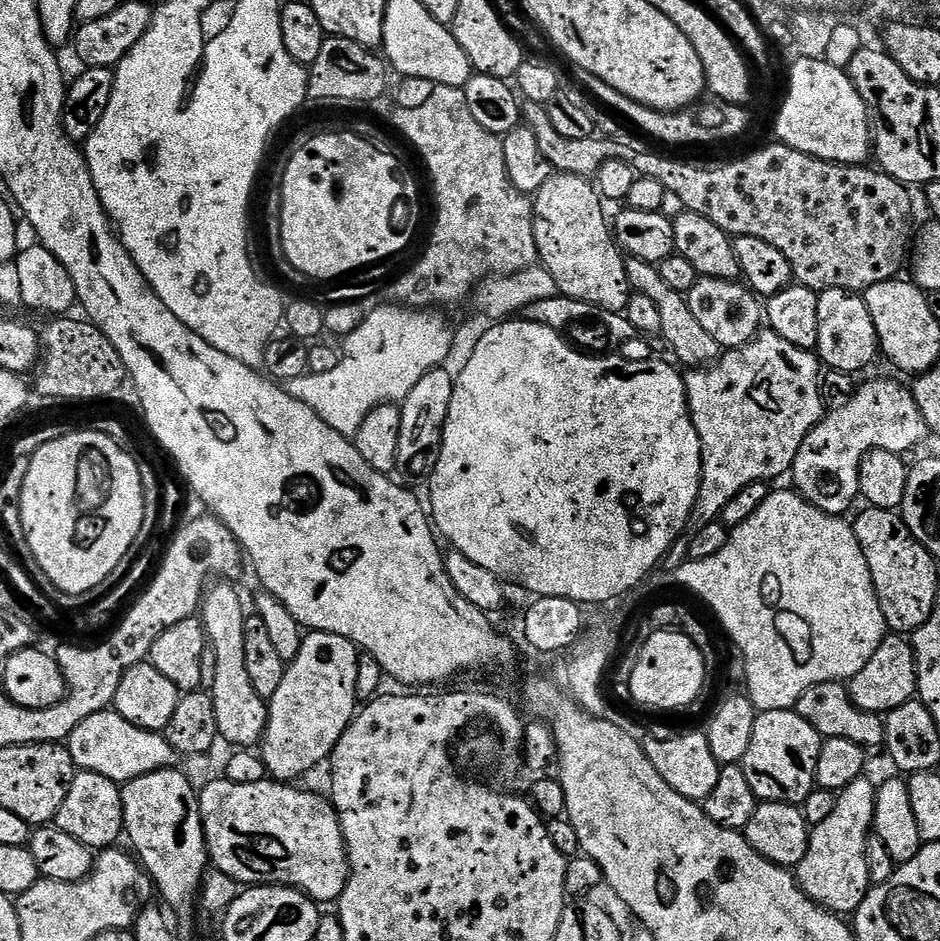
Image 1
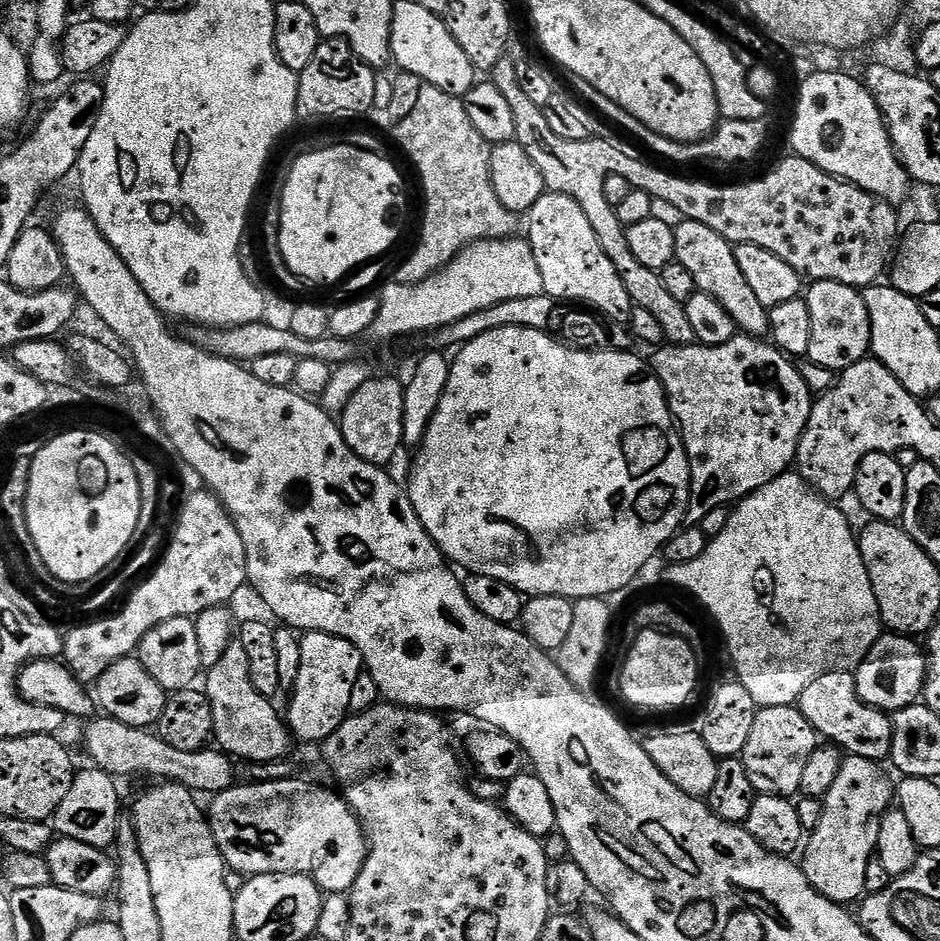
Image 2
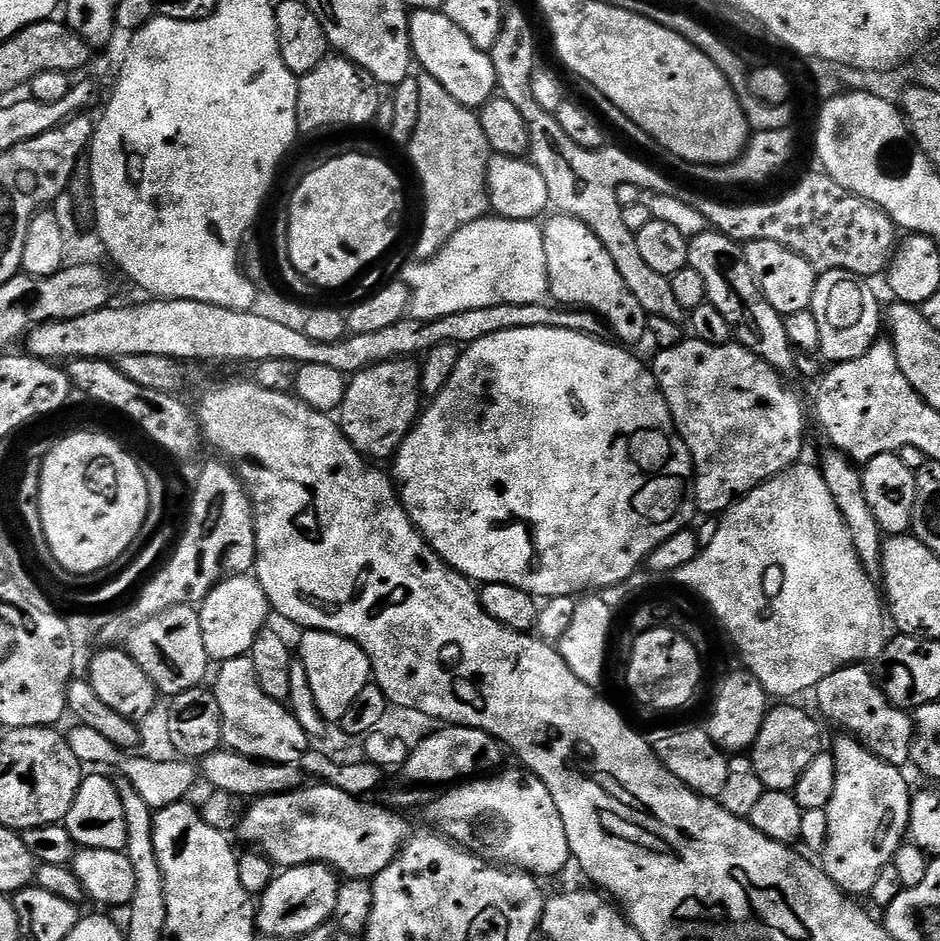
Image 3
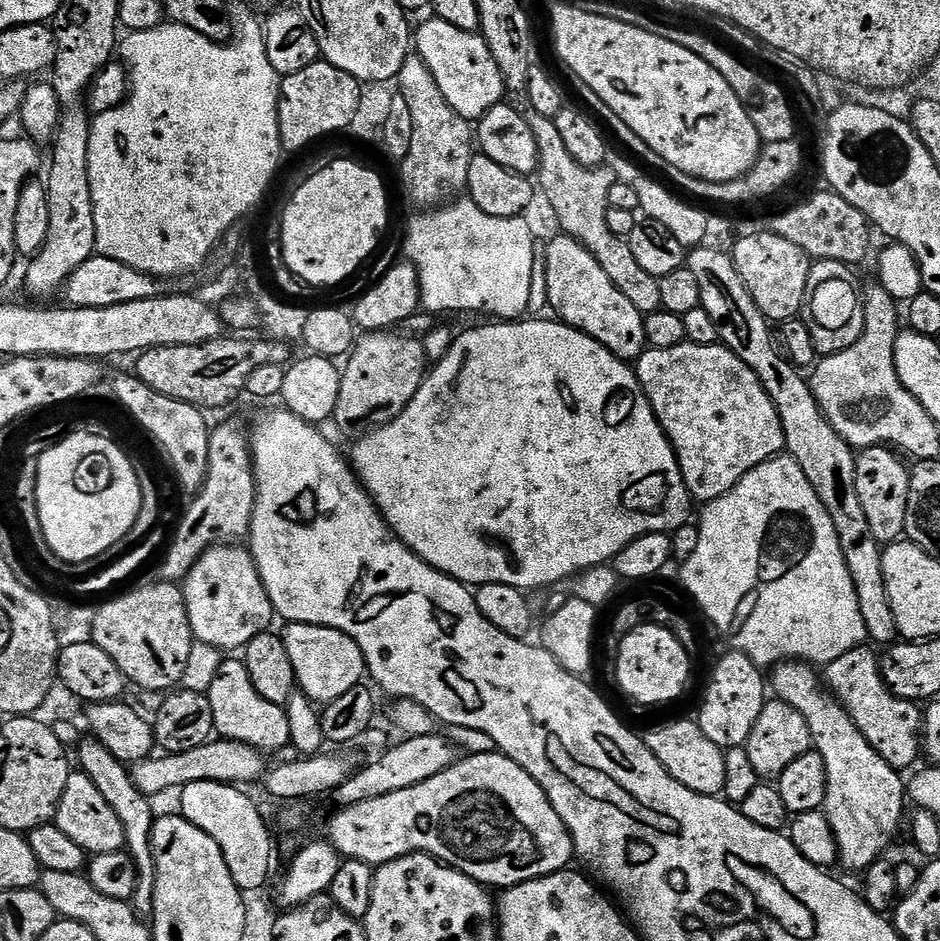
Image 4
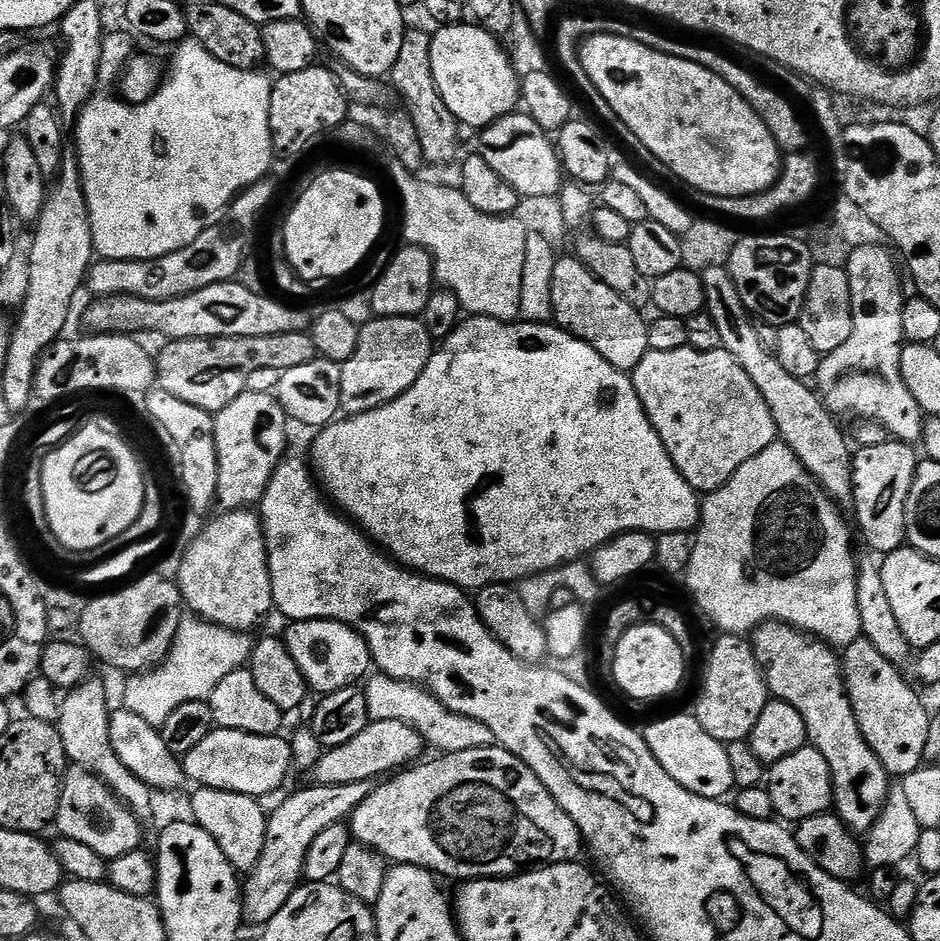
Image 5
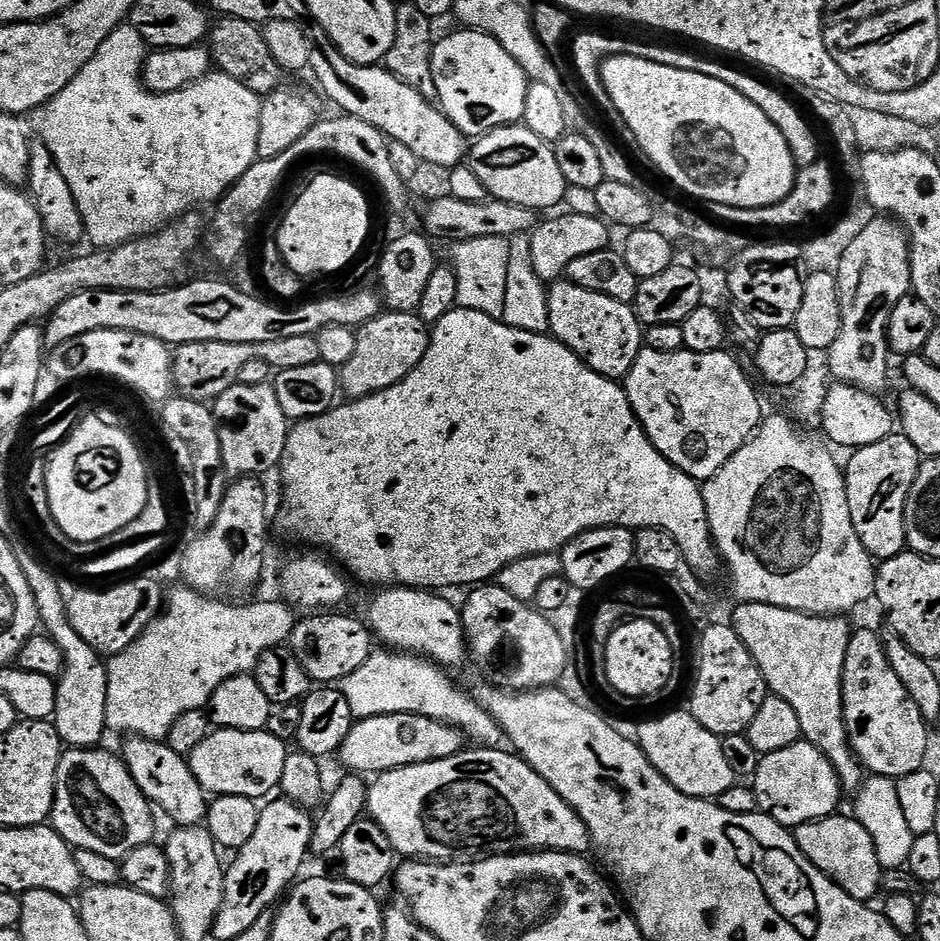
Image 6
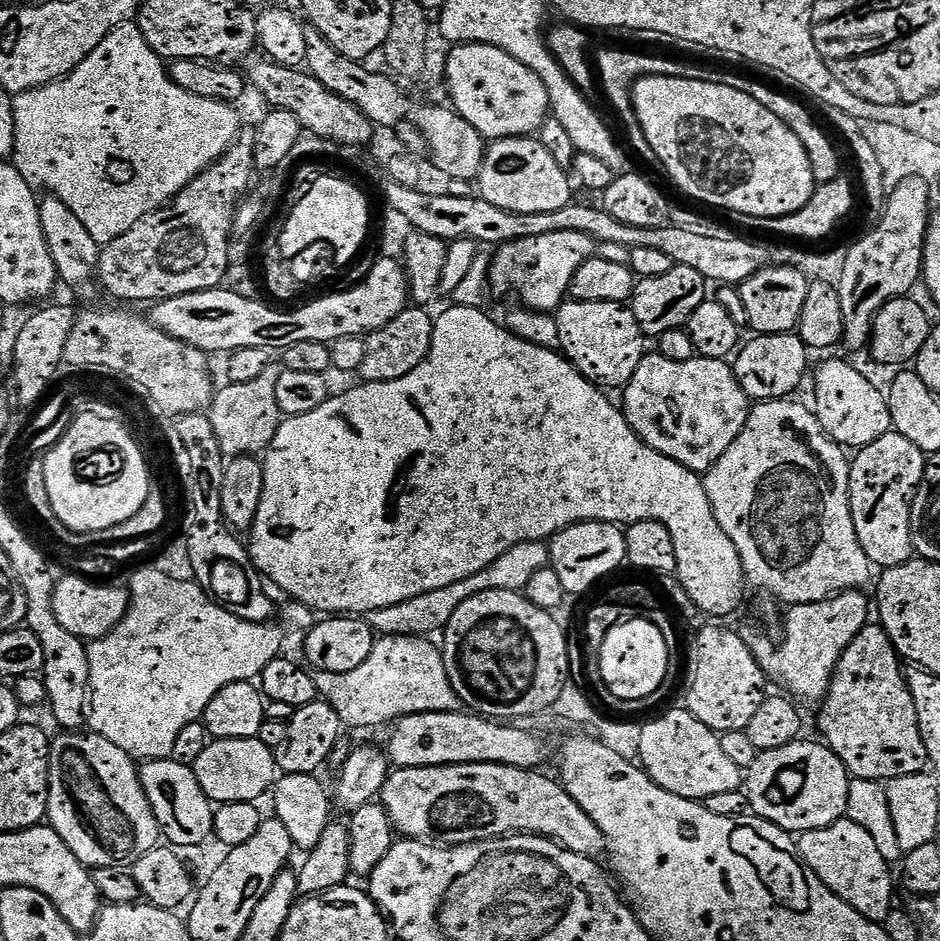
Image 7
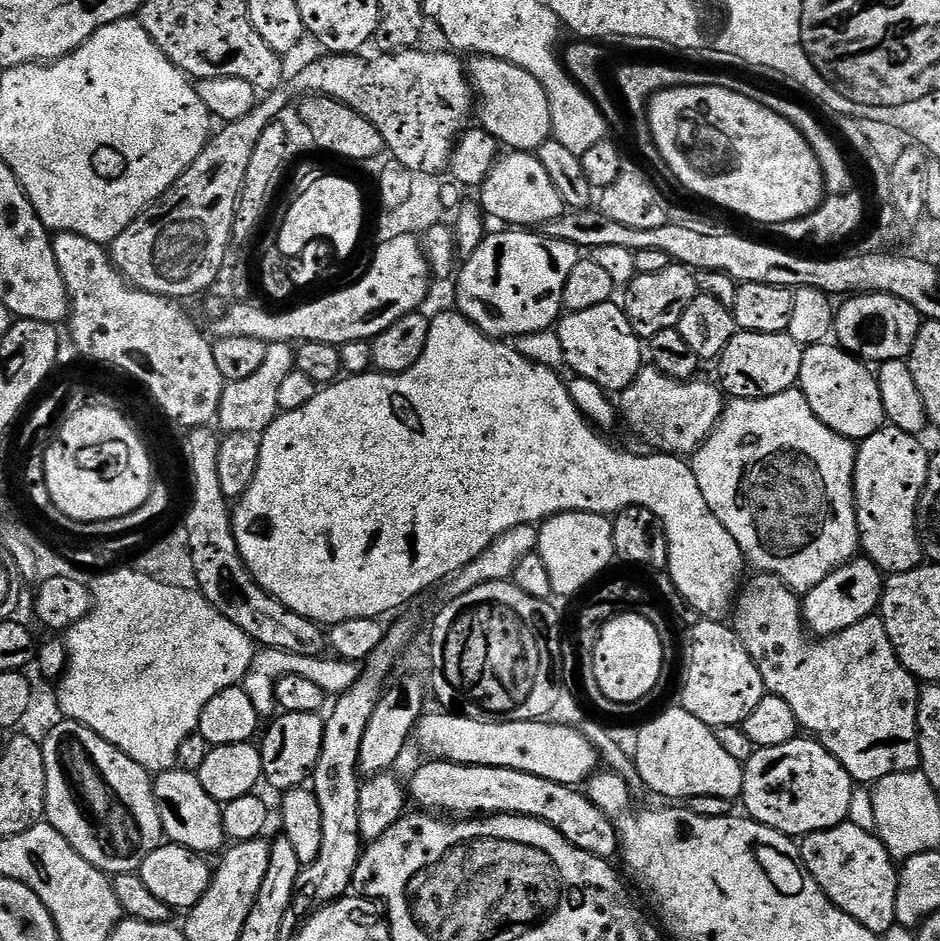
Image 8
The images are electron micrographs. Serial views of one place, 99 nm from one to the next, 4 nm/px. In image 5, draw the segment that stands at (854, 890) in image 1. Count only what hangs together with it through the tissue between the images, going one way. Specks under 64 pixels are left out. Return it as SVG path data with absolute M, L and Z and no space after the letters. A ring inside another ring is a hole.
M779 622L760 625L750 643L764 669L769 693L802 714L808 744L817 748L830 766L835 815L851 832L868 834L887 806L890 777L878 762L878 754L862 738L858 718L846 695L841 657L817 636Z

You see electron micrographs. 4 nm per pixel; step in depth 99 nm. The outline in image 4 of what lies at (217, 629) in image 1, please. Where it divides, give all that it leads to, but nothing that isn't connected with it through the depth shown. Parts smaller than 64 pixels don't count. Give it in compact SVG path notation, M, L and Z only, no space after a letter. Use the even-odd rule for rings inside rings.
M228 658L218 666L218 674L207 690L210 710L214 710L215 735L256 748L263 754L276 752L279 748L288 748L290 738L290 722L288 713L281 705L266 702L258 690L254 690L254 682L250 682L250 674L246 670L243 659Z

